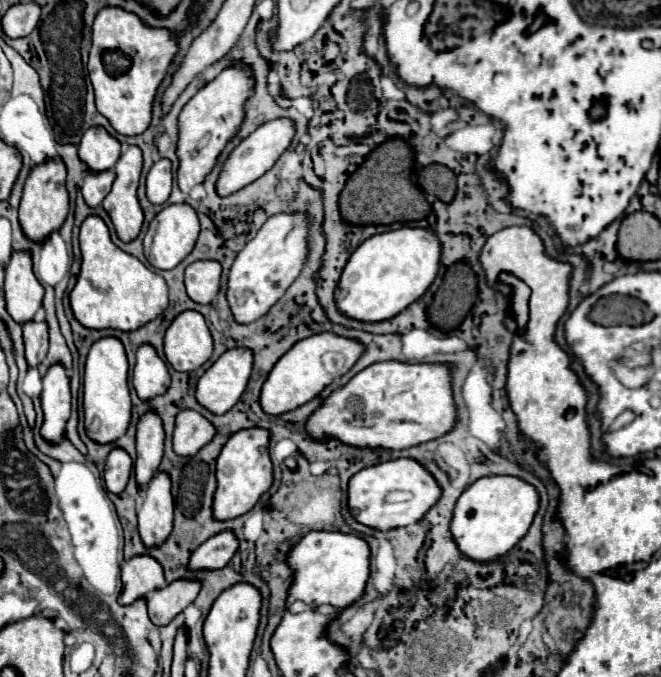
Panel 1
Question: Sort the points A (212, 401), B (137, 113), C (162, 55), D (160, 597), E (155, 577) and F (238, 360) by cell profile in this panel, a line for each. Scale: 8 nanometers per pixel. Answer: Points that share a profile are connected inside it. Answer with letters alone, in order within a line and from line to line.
A F
B C
D
E

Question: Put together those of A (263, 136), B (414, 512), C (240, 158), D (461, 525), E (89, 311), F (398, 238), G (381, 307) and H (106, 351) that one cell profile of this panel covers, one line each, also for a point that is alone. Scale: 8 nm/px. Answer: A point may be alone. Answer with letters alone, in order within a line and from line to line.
A C
B
D
E
F G
H

